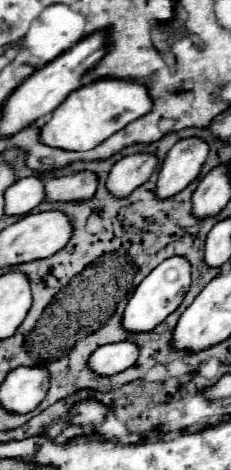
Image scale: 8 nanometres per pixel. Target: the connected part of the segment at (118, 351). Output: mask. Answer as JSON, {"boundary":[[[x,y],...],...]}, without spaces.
{"boundary":[[[118,342],[100,346],[88,360],[88,366],[100,376],[112,376],[136,364],[140,348],[136,342]]]}

